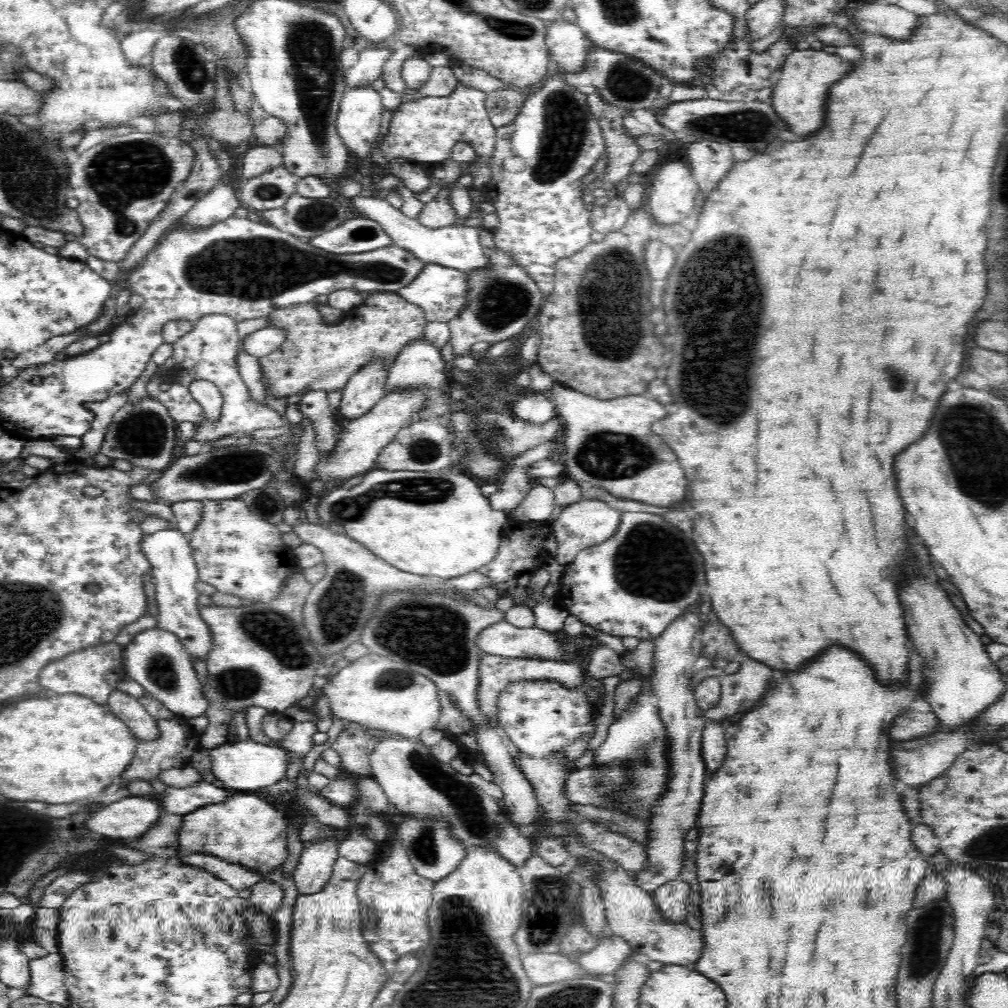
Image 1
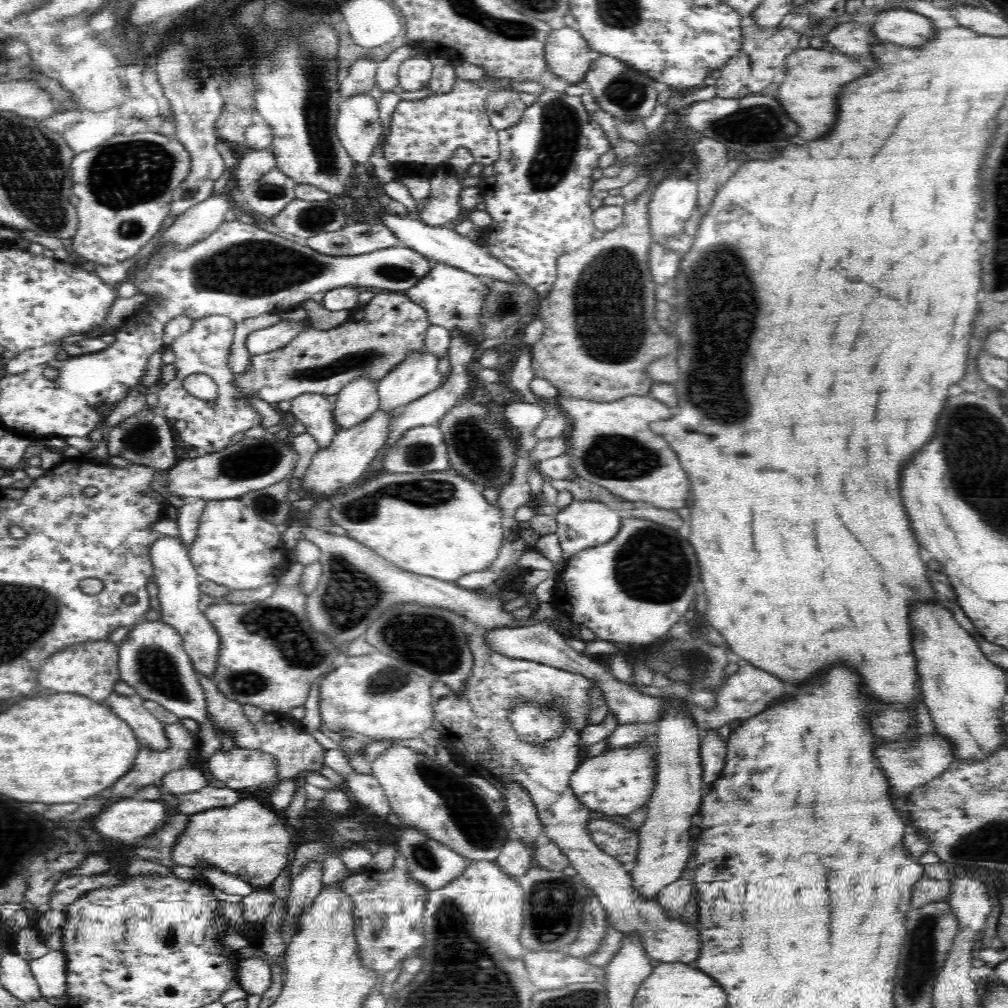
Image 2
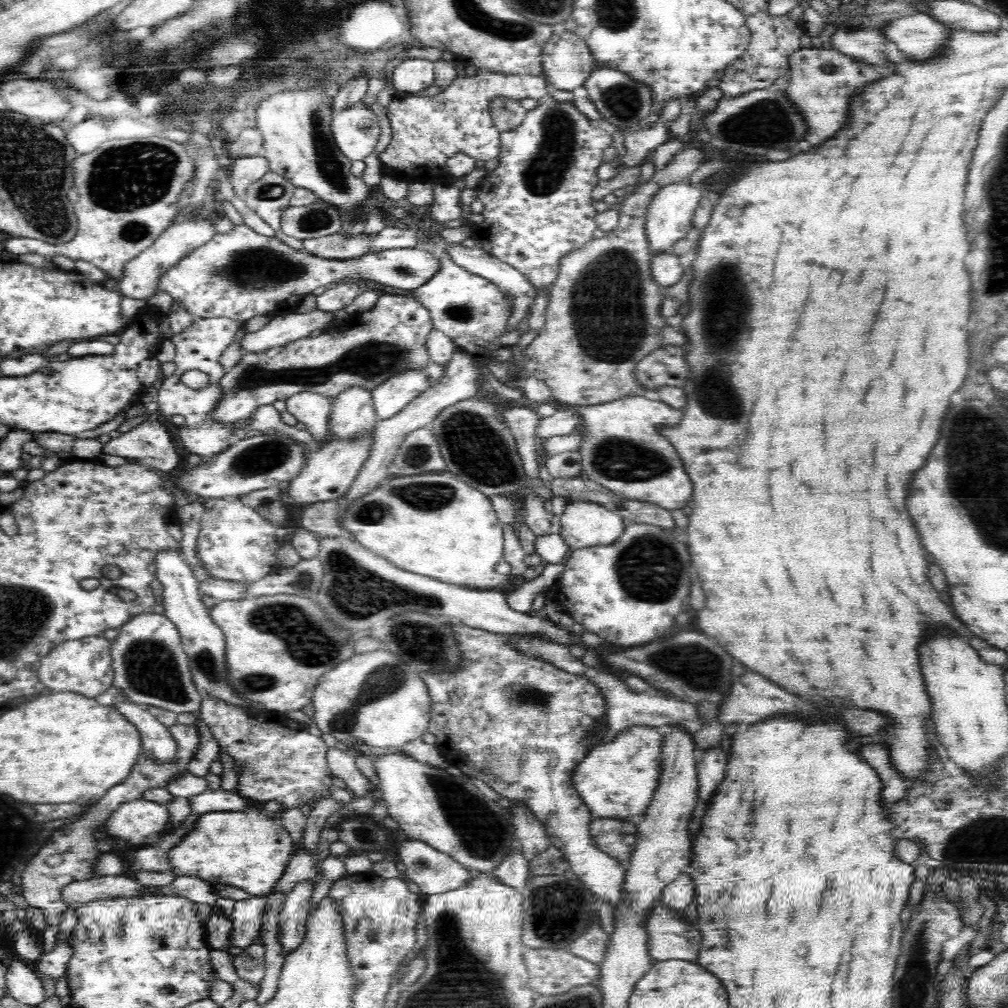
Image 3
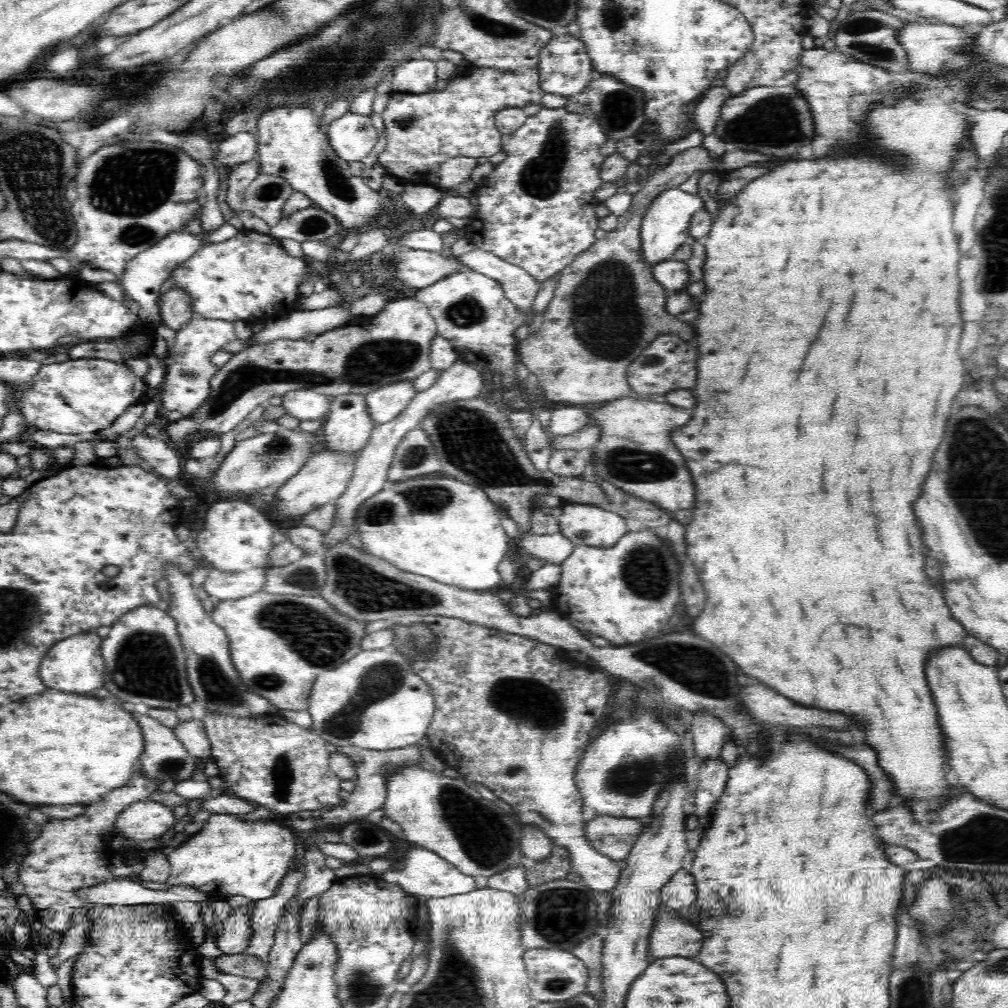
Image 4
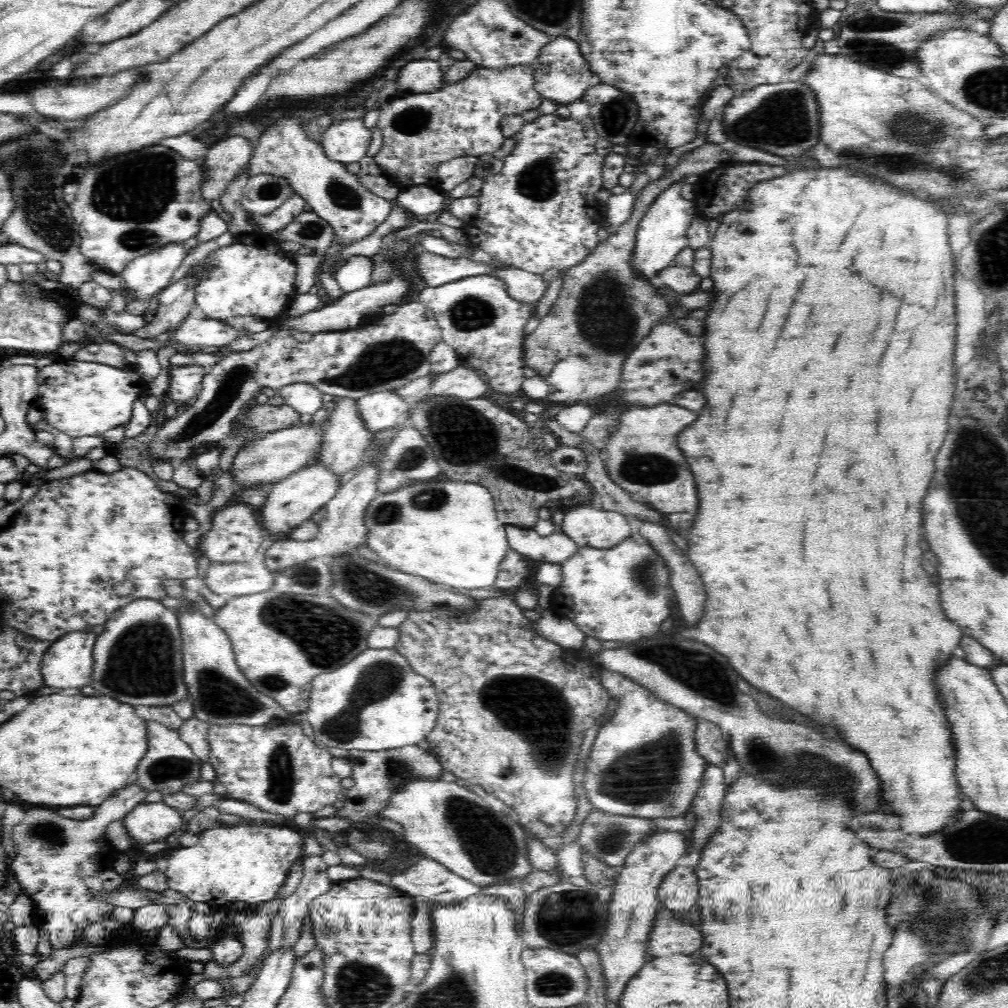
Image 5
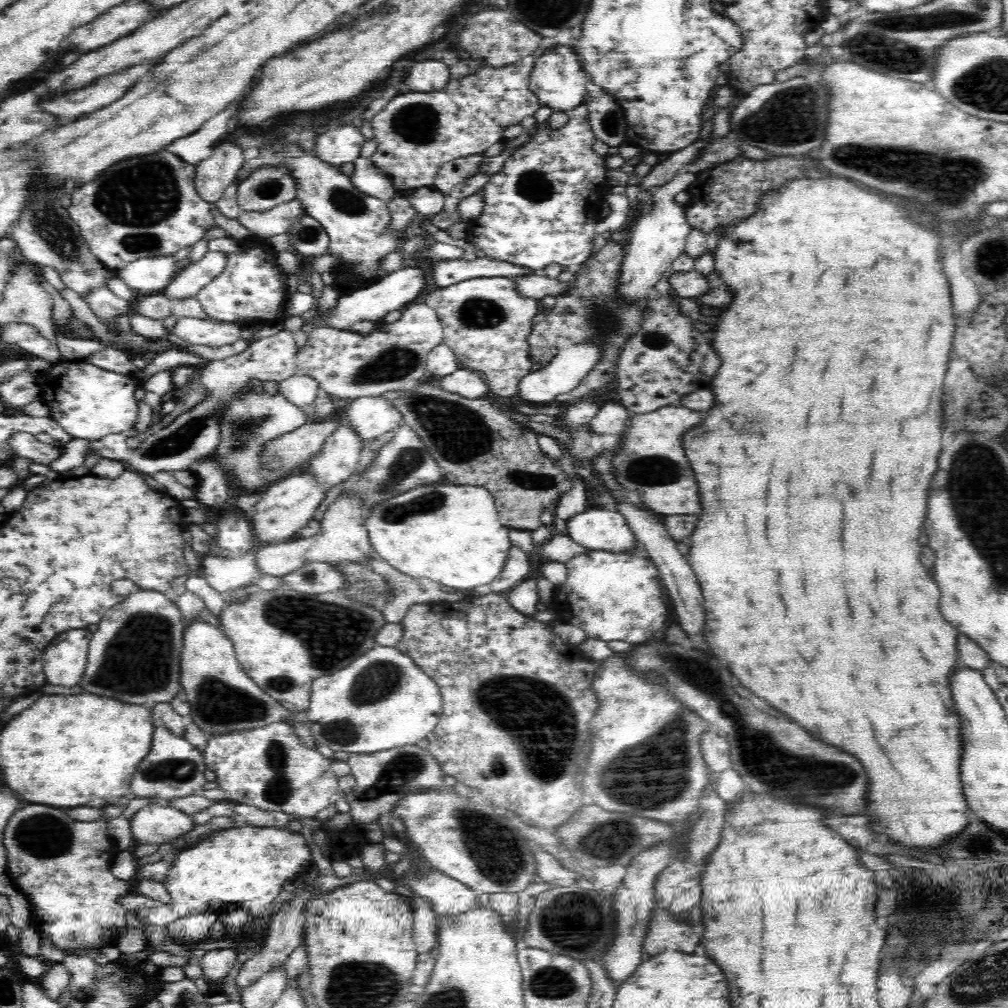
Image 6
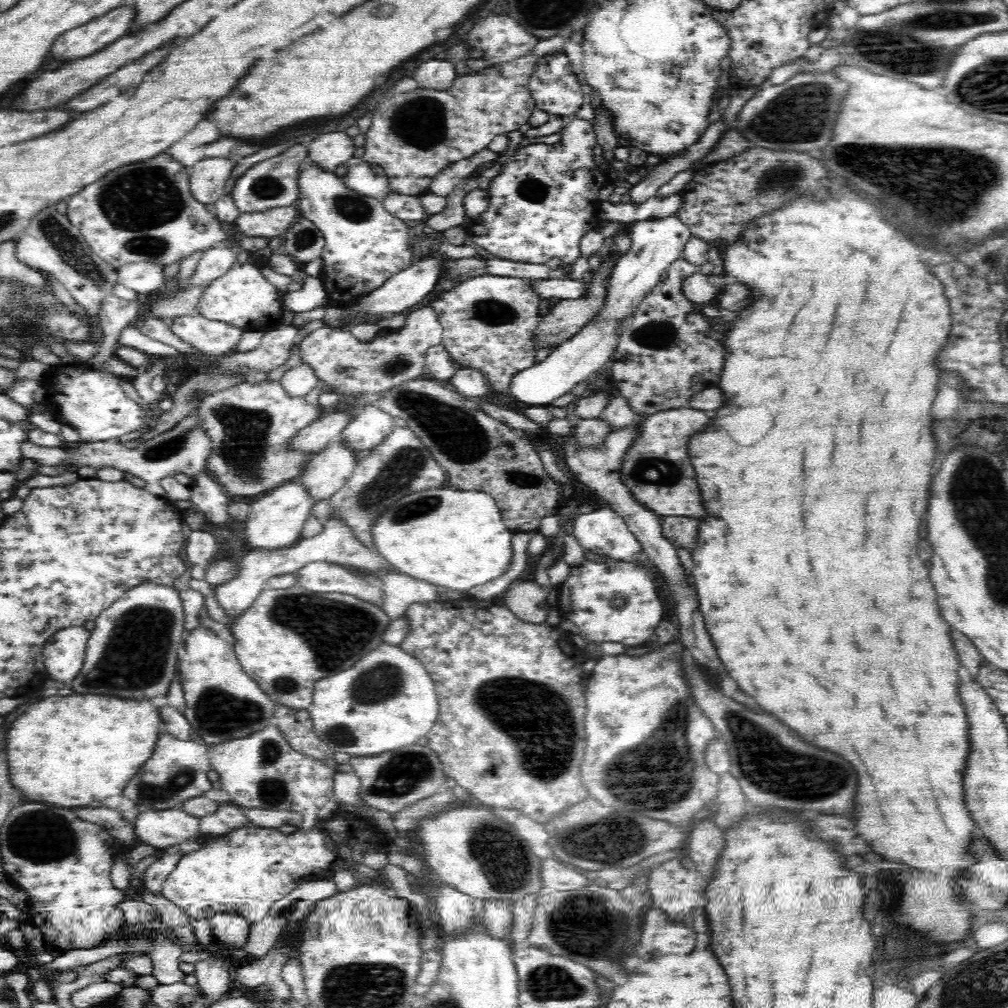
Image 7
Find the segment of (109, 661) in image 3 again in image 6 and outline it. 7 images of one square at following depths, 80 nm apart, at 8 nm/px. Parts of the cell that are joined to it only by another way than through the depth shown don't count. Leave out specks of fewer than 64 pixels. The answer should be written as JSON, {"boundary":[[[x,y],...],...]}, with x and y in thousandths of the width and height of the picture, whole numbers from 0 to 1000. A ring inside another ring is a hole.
{"boundary":[[[86,623],[69,625],[59,631],[44,646],[44,670],[48,679],[54,681],[73,681],[81,675],[87,660],[89,635],[92,628]]]}

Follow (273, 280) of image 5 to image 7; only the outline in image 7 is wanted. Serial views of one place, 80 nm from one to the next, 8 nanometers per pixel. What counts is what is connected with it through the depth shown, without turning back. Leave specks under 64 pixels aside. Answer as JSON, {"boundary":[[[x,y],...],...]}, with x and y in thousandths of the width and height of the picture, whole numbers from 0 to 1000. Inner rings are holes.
{"boundary":[[[250,255],[242,261],[234,256],[230,266],[222,274],[217,274],[203,284],[202,291],[197,298],[196,310],[206,317],[230,321],[241,327],[265,328],[266,319],[273,324],[277,322],[282,308],[280,291],[260,273],[260,264],[264,262],[264,258]]]}

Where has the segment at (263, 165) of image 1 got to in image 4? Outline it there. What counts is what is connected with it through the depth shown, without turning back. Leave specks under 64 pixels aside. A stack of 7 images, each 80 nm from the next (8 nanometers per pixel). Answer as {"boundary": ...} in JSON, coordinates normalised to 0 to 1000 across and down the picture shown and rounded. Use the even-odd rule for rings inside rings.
{"boundary":[[[256,159],[240,161],[234,163],[228,171],[226,179],[226,191],[224,201],[230,205],[235,214],[240,214],[242,209],[241,190],[244,189],[248,183],[259,173],[259,164]]]}

